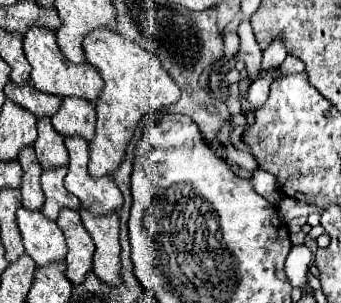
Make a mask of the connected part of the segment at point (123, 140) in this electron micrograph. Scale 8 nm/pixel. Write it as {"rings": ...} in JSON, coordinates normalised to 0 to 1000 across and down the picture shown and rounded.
{"rings":[[[314,92],[267,99],[255,125],[243,125],[243,172],[249,198],[290,231],[308,271],[279,337],[284,370],[279,455],[261,462],[261,574],[308,581],[331,574],[331,561],[343,561],[343,548],[355,541],[372,469],[384,462],[402,403],[425,376],[449,376],[478,350],[519,337],[525,284],[490,244],[490,231],[478,231],[472,198],[455,178],[437,178],[402,139],[361,125],[331,99]]]}

